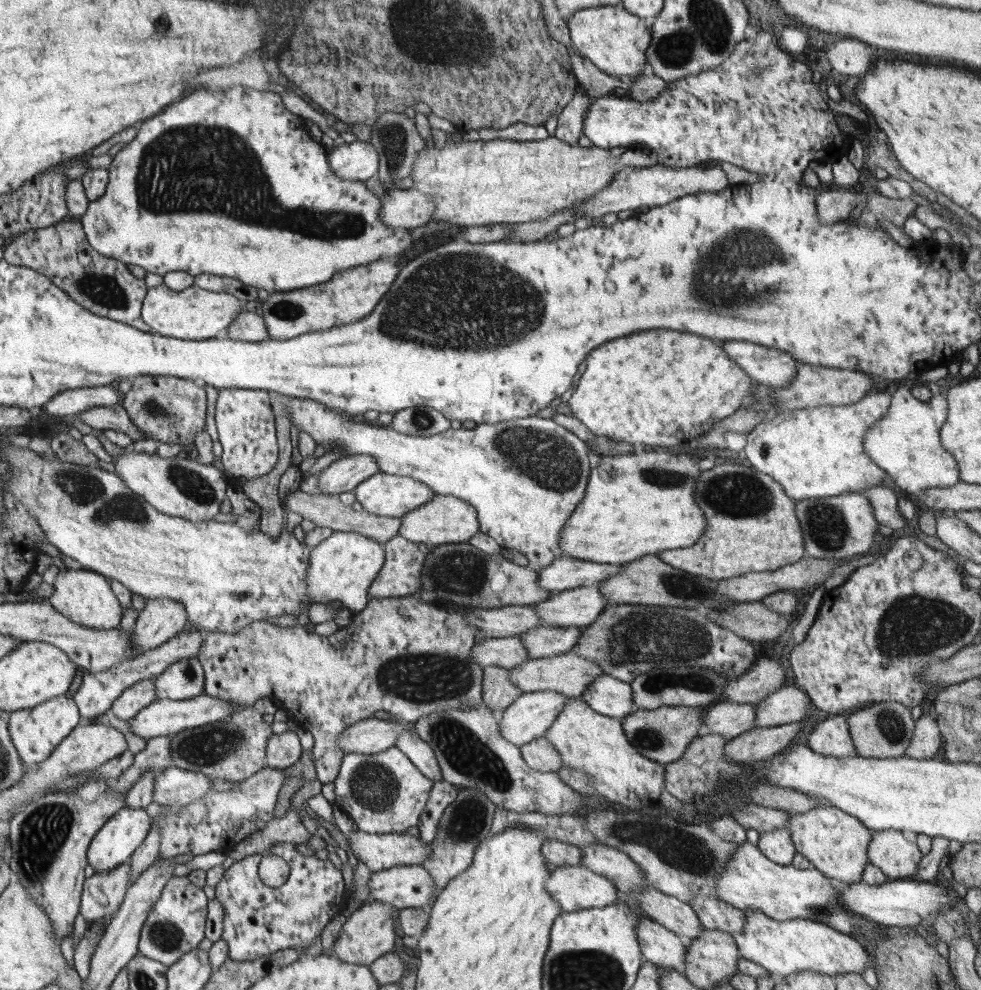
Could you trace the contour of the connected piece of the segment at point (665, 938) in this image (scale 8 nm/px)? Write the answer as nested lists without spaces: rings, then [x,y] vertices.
[[[645,918],[637,920],[635,936],[639,940],[639,950],[641,950],[643,962],[683,974],[687,940],[677,938],[665,926],[661,926],[653,920],[645,920]]]

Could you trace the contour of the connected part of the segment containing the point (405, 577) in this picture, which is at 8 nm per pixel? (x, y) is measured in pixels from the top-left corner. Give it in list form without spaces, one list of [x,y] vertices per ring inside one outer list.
[[[393,536],[385,544],[387,560],[383,562],[383,570],[367,590],[369,598],[407,598],[409,594],[417,594],[423,586],[421,570],[425,558],[431,554],[431,546],[415,544],[401,536]]]

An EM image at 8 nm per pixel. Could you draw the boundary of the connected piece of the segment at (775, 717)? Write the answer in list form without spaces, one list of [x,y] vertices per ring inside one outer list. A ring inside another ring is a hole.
[[[781,688],[767,694],[765,700],[755,704],[755,728],[775,728],[783,724],[799,724],[813,710],[811,698],[801,688]]]

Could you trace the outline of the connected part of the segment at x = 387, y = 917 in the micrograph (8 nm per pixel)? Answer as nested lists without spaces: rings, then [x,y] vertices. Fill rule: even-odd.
[[[369,902],[355,910],[347,922],[341,926],[341,932],[337,934],[335,944],[331,946],[331,956],[339,958],[345,964],[357,964],[357,966],[371,966],[377,962],[383,954],[391,954],[395,948],[397,932],[395,932],[395,920],[399,920],[399,910],[393,904],[387,902]]]

